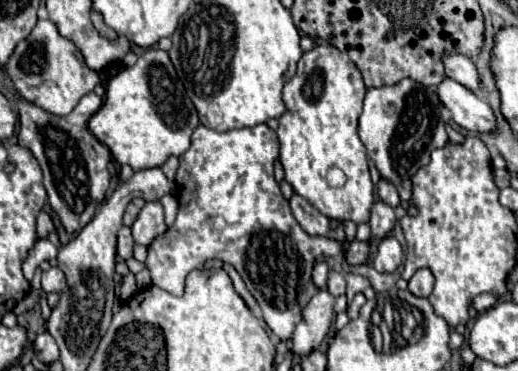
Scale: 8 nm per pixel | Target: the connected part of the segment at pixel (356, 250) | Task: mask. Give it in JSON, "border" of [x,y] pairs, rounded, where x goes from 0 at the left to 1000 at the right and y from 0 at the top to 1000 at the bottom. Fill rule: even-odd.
{"border":[[[680,647],[668,668],[668,706],[676,717],[691,717],[691,712],[703,712],[710,701],[710,685],[714,685],[714,663],[710,652],[691,652],[691,647]]]}

